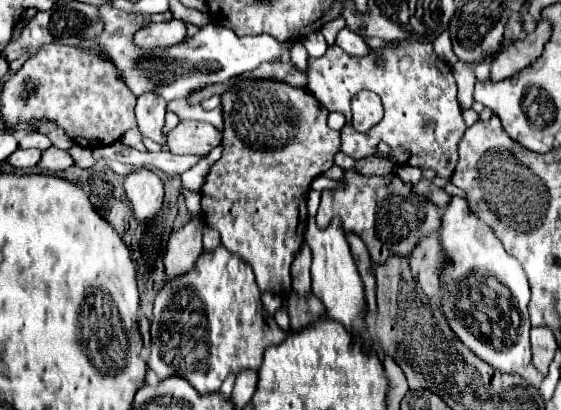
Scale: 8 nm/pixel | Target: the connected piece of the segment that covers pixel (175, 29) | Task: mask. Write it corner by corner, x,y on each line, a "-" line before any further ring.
171,19
167,23
149,23
149,27
135,35
135,43
139,43
139,47
169,47
171,43
183,41
185,35
185,21

